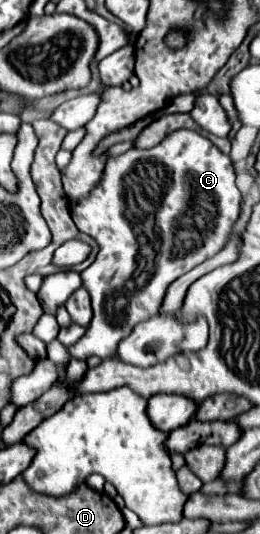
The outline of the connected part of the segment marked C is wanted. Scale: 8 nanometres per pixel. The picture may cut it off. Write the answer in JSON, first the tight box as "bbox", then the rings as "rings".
{"bbox":[69,130,241,360],"rings":[[[175,130],[153,148],[131,148],[129,152],[111,158],[99,186],[91,192],[91,198],[79,202],[73,210],[73,222],[99,244],[99,254],[95,262],[81,272],[83,286],[91,294],[93,320],[87,334],[69,348],[71,358],[85,360],[93,354],[99,358],[115,356],[117,344],[131,334],[135,324],[159,312],[167,286],[183,272],[189,272],[215,256],[227,244],[231,228],[239,218],[239,204],[241,192],[235,184],[231,158],[193,130]]]}

